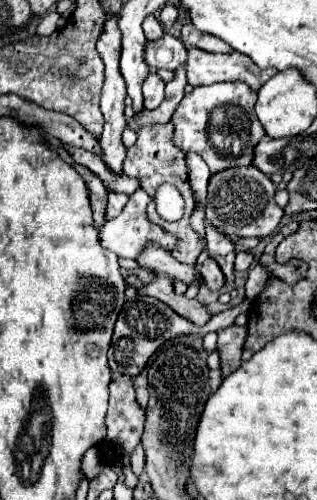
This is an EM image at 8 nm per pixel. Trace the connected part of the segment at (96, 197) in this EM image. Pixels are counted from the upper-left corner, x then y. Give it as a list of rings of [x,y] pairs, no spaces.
[[[73,164],[73,168],[85,178],[85,184],[89,188],[89,200],[91,200],[91,210],[93,210],[93,224],[101,228],[105,224],[105,204],[107,204],[107,190],[101,182],[99,176],[95,176],[89,168],[81,164]]]

